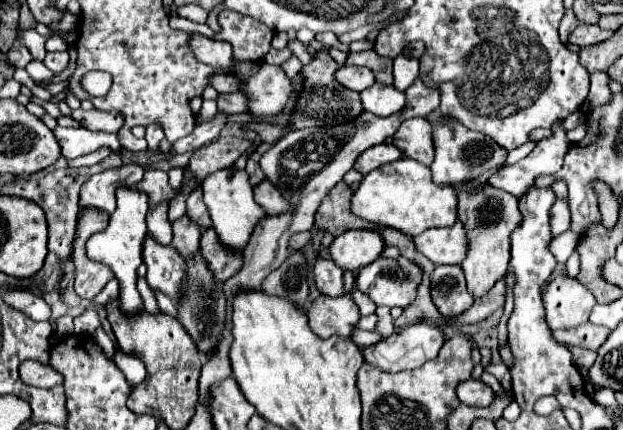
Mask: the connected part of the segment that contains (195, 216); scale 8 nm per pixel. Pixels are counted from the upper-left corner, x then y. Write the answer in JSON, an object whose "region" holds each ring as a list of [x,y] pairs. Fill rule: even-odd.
{"region":[[[201,189],[193,191],[191,197],[187,199],[187,215],[189,215],[195,223],[199,223],[203,229],[211,227],[209,211],[207,211],[205,205],[203,205],[203,191],[201,191]]]}

